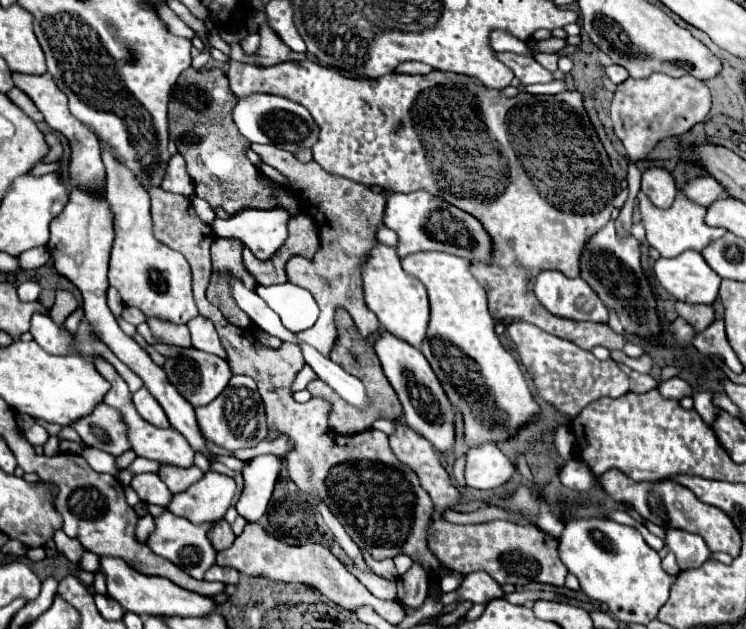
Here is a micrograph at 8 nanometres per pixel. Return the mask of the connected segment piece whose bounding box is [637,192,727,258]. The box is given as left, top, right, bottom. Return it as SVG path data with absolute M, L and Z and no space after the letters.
M639 192L639 212L641 212L641 224L647 232L647 242L659 250L661 256L665 258L673 258L679 256L685 250L697 250L701 252L707 244L723 238L727 234L725 228L711 228L705 222L705 206L689 200L683 192L677 192L675 204L671 204L671 208L655 208L655 204L651 204L651 200L647 200L647 196L643 196Z

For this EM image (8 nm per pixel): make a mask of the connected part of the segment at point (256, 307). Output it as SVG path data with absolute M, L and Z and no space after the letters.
M237 278L231 280L231 288L233 288L233 298L235 302L239 304L239 308L253 320L255 326L263 328L265 332L281 338L281 340L295 340L293 332L289 332L279 316L253 292L253 290L247 290Z

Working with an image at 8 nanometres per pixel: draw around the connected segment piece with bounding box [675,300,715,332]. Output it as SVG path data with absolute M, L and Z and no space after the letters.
M675 302L675 310L681 318L685 318L693 328L697 328L697 332L703 332L713 320L713 308L709 304L683 304L683 302Z

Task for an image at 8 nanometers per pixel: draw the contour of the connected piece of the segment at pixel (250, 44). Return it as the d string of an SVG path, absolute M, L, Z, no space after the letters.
M258 33L248 35L240 42L241 48L247 55L251 55L256 52L260 45L260 36Z

